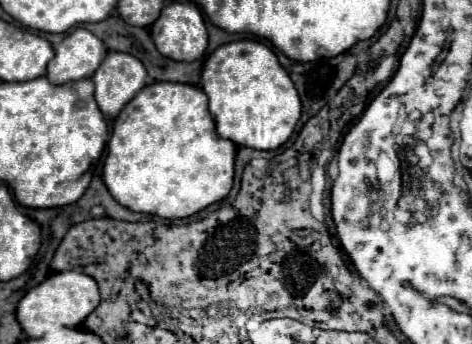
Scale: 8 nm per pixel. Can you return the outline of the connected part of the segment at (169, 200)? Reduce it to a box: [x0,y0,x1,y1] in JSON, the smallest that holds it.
[103,82,237,218]

